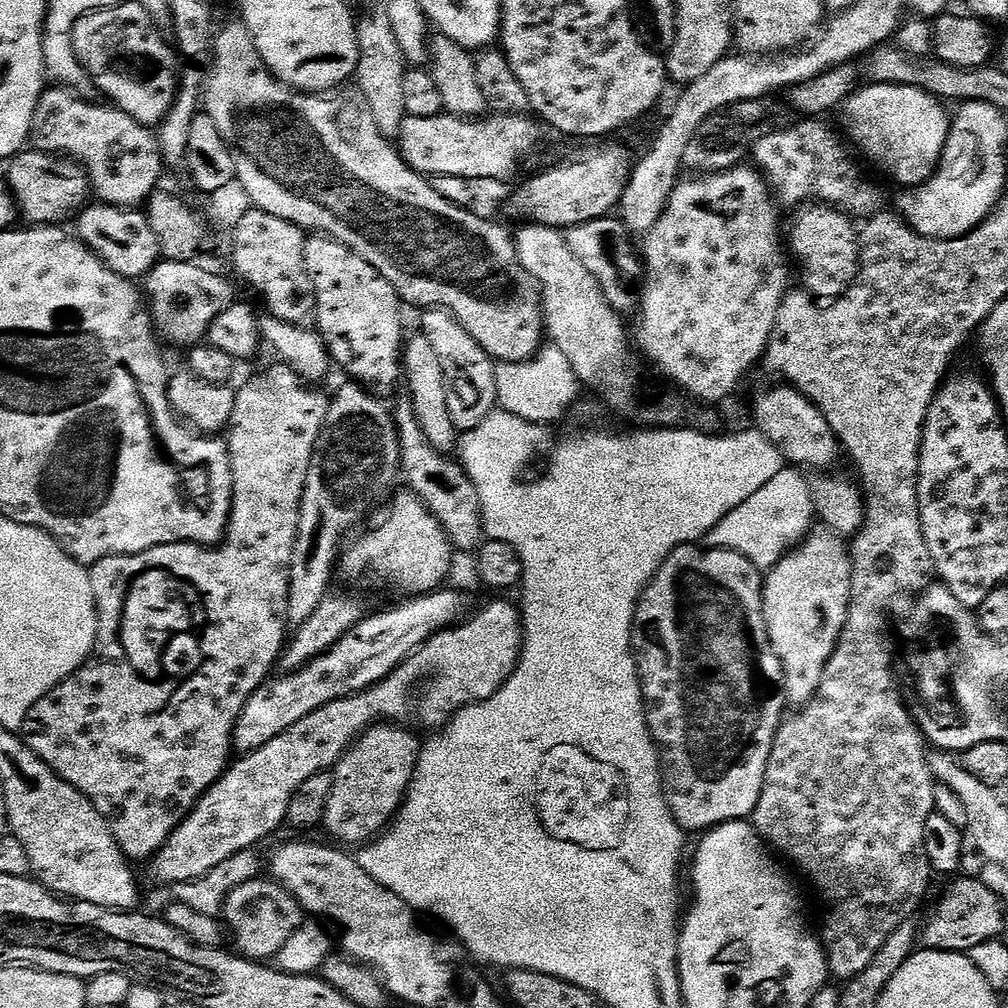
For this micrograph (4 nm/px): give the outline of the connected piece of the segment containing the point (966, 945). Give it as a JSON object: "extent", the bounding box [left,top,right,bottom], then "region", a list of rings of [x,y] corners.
{"extent":[918,878,1006,952],"region":[[[956,878],[940,896],[940,901],[932,908],[928,921],[922,924],[918,940],[929,952],[962,952],[982,946],[982,942],[1001,939],[1004,928],[1006,905],[998,894],[984,886],[980,879]]]}

